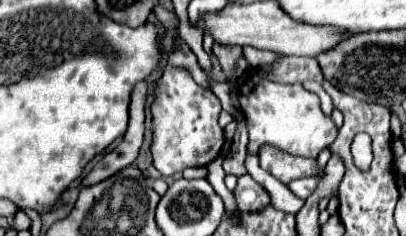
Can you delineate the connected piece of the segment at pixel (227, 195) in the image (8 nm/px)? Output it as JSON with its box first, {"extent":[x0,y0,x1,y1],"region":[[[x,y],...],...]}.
{"extent":[207,157,239,215],"region":[[[217,157],[217,159],[213,161],[213,165],[207,165],[207,169],[209,169],[209,177],[207,177],[207,181],[213,185],[213,189],[217,191],[217,195],[219,195],[219,197],[223,197],[225,209],[227,209],[227,211],[231,211],[231,213],[235,215],[239,209],[235,207],[235,201],[233,201],[233,193],[231,193],[231,191],[225,187],[225,183],[223,183],[225,171],[223,171],[221,163],[223,163],[223,157]]]}

